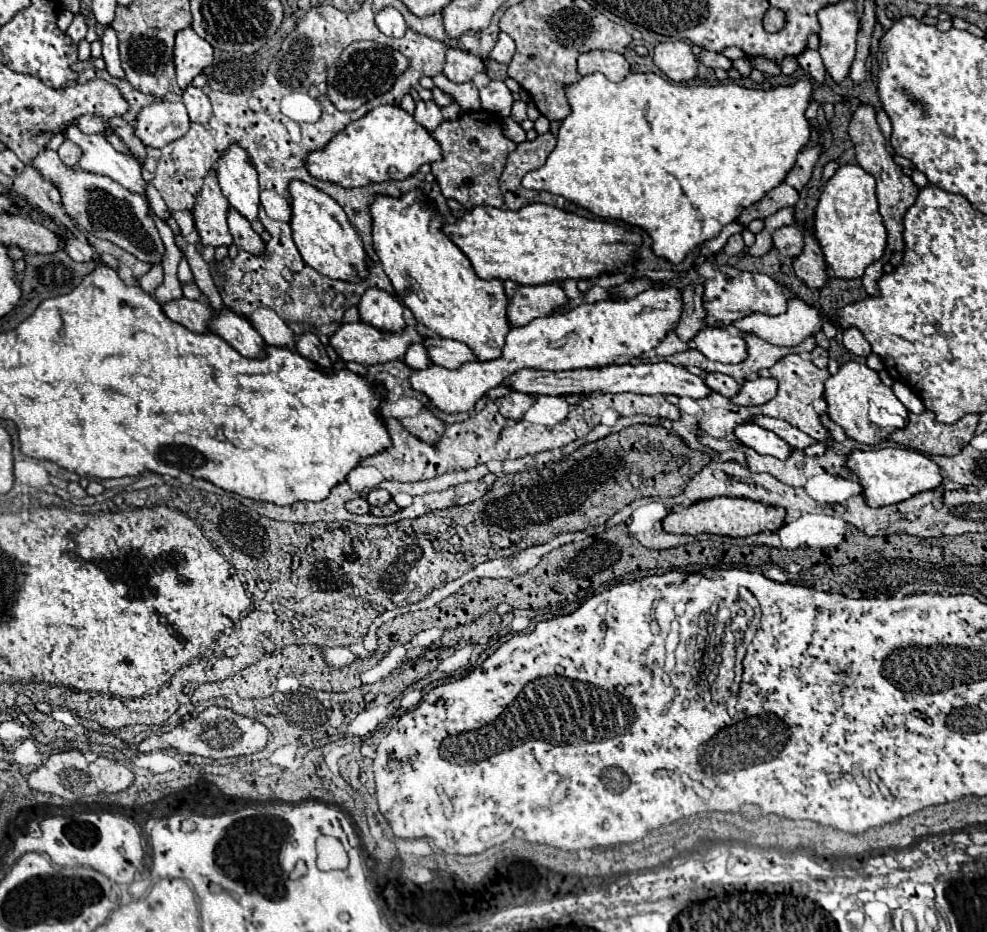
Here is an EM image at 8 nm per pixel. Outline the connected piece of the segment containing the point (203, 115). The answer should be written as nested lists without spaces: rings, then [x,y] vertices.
[[[189,85],[183,91],[183,103],[187,107],[187,113],[191,117],[191,121],[195,123],[207,123],[211,117],[211,103],[209,97],[195,85]]]

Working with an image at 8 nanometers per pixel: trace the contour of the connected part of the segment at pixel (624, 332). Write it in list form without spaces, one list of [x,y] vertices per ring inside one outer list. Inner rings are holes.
[[[677,287],[649,289],[633,299],[621,301],[597,301],[581,303],[567,313],[551,313],[533,319],[525,327],[511,329],[503,355],[493,361],[473,361],[459,369],[445,369],[431,365],[423,371],[413,371],[411,385],[423,391],[431,403],[447,413],[471,411],[479,397],[489,389],[497,387],[507,375],[519,369],[543,369],[543,371],[571,371],[583,367],[605,367],[615,363],[619,357],[635,359],[651,349],[655,349],[667,333],[683,317],[683,295]],[[567,343],[567,345],[565,345]],[[564,347],[565,349],[559,349]]]

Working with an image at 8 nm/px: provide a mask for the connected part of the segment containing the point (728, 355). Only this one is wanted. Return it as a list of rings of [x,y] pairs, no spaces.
[[[719,327],[701,329],[693,337],[693,343],[707,359],[713,359],[713,361],[739,363],[747,357],[747,345],[743,337],[727,329],[719,329]]]

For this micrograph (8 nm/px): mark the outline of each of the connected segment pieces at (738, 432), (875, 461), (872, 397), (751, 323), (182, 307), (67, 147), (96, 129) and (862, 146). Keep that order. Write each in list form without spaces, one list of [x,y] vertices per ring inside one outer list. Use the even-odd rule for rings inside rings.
[[[741,423],[735,427],[735,437],[739,443],[755,449],[759,455],[771,455],[777,459],[787,459],[791,453],[791,447],[783,443],[775,433],[755,425],[755,423]]]
[[[887,447],[877,451],[851,451],[847,459],[847,467],[855,475],[859,475],[859,483],[863,485],[863,495],[871,507],[885,507],[893,503],[901,503],[917,493],[933,491],[941,485],[941,469],[939,465],[925,453],[911,451],[907,447]]]
[[[857,361],[845,363],[835,375],[831,375],[825,381],[825,401],[827,401],[827,415],[831,417],[831,421],[835,421],[845,431],[847,437],[851,437],[859,443],[867,443],[867,445],[879,445],[893,431],[891,427],[883,429],[869,421],[869,401],[873,401],[877,407],[885,407],[889,413],[897,413],[903,419],[907,419],[907,409],[895,397],[891,387],[881,383],[877,371],[873,371],[865,363],[857,363]]]
[[[795,297],[791,299],[791,307],[785,315],[749,315],[735,323],[735,327],[745,333],[755,333],[769,343],[793,347],[799,345],[807,335],[815,335],[821,329],[821,323],[819,311]]]
[[[181,297],[181,299],[167,301],[167,303],[163,303],[161,307],[163,307],[163,313],[165,313],[171,321],[175,321],[175,323],[179,323],[179,325],[195,331],[195,333],[205,333],[205,331],[209,331],[209,329],[207,329],[207,323],[209,323],[213,311],[211,311],[211,307],[209,307],[207,303],[191,301],[191,299]]]
[[[65,139],[65,143],[63,143],[61,149],[59,149],[59,155],[61,155],[61,159],[67,161],[69,165],[75,165],[77,159],[81,159],[83,151],[81,151],[81,147],[77,147],[75,143],[71,143],[69,139]]]
[[[81,115],[77,121],[83,133],[105,133],[109,129],[109,121],[99,115]]]
[[[859,105],[857,107],[857,111],[853,113],[851,123],[849,123],[849,135],[851,135],[851,141],[855,143],[857,163],[869,175],[873,175],[875,181],[877,181],[879,213],[881,213],[885,229],[887,229],[887,249],[903,253],[905,251],[905,243],[903,243],[903,215],[915,203],[915,199],[919,195],[919,187],[911,181],[911,177],[907,177],[903,173],[903,169],[893,161],[893,157],[885,149],[885,137],[883,137],[881,129],[879,129],[877,113],[875,113],[875,109],[871,105]]]

